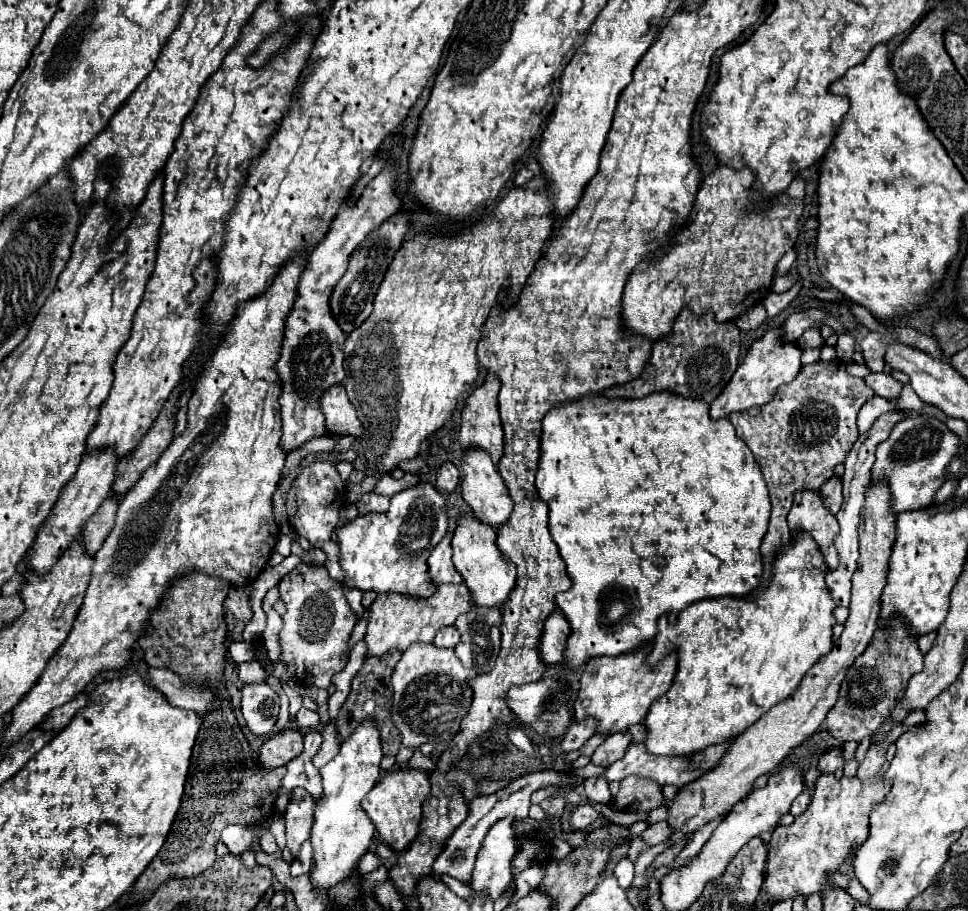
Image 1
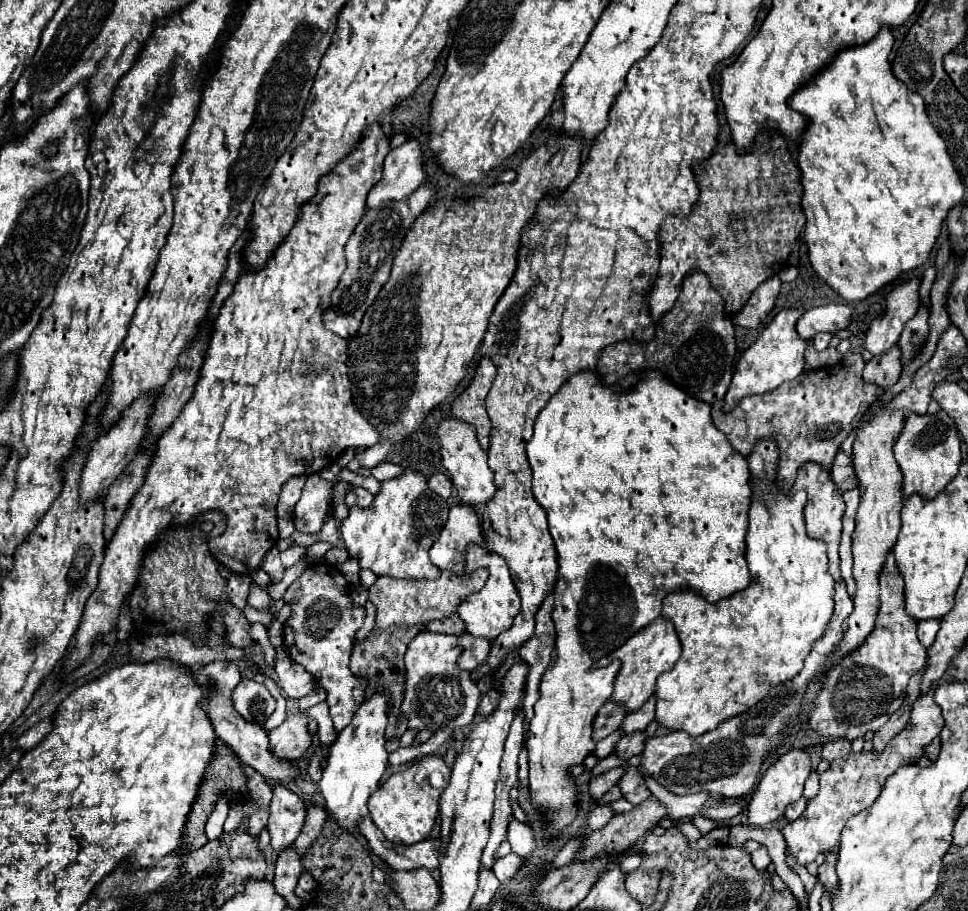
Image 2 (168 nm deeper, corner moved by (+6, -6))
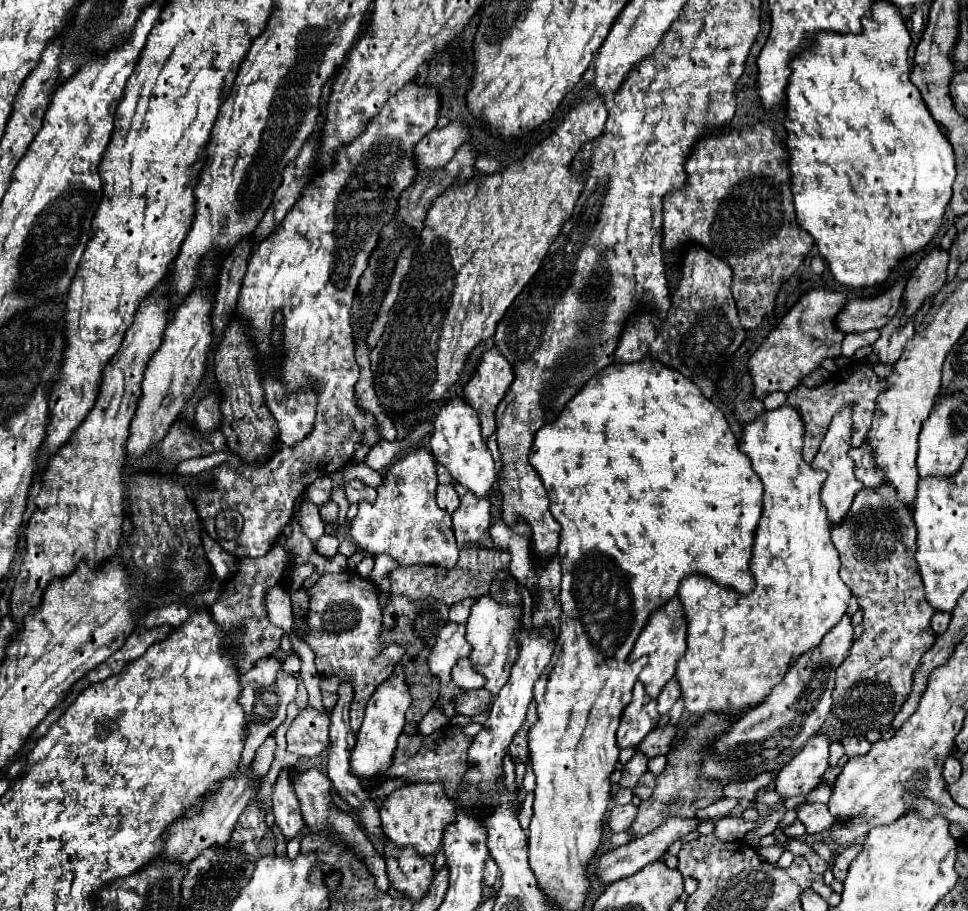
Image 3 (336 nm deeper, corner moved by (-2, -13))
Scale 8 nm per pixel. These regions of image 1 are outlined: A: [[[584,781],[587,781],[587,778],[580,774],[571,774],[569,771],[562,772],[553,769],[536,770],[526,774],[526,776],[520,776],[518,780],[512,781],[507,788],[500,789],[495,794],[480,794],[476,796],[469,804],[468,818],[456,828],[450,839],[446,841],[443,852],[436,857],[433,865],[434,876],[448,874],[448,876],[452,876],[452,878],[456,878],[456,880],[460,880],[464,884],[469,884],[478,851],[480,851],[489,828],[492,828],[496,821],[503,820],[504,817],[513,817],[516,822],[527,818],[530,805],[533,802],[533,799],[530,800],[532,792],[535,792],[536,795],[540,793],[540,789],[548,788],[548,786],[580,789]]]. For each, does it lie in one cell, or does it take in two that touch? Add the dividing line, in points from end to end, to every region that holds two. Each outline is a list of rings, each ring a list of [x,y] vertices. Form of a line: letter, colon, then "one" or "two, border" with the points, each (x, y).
A: one

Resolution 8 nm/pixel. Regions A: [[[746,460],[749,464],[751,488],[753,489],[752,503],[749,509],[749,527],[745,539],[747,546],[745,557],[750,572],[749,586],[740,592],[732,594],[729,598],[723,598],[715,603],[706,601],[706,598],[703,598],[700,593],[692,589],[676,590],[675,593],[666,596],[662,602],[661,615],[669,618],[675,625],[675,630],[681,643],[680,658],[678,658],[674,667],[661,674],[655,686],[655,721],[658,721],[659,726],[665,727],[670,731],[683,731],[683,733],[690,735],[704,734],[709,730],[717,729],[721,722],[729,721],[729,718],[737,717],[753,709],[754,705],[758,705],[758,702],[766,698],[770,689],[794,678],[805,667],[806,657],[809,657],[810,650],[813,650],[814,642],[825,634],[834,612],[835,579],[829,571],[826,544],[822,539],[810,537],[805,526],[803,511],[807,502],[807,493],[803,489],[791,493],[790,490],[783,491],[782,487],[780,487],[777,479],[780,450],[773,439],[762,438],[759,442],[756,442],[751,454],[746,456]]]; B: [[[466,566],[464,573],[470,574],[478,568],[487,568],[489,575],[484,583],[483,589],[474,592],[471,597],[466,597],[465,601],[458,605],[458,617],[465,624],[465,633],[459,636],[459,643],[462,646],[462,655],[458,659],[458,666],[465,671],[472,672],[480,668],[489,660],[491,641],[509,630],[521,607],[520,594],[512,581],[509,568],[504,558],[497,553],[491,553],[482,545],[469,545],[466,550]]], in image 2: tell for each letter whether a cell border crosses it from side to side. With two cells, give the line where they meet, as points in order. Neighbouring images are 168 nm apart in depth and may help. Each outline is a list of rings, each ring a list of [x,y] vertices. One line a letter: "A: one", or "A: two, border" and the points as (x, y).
A: one
B: two, border (465, 633), (485, 637), (490, 641)

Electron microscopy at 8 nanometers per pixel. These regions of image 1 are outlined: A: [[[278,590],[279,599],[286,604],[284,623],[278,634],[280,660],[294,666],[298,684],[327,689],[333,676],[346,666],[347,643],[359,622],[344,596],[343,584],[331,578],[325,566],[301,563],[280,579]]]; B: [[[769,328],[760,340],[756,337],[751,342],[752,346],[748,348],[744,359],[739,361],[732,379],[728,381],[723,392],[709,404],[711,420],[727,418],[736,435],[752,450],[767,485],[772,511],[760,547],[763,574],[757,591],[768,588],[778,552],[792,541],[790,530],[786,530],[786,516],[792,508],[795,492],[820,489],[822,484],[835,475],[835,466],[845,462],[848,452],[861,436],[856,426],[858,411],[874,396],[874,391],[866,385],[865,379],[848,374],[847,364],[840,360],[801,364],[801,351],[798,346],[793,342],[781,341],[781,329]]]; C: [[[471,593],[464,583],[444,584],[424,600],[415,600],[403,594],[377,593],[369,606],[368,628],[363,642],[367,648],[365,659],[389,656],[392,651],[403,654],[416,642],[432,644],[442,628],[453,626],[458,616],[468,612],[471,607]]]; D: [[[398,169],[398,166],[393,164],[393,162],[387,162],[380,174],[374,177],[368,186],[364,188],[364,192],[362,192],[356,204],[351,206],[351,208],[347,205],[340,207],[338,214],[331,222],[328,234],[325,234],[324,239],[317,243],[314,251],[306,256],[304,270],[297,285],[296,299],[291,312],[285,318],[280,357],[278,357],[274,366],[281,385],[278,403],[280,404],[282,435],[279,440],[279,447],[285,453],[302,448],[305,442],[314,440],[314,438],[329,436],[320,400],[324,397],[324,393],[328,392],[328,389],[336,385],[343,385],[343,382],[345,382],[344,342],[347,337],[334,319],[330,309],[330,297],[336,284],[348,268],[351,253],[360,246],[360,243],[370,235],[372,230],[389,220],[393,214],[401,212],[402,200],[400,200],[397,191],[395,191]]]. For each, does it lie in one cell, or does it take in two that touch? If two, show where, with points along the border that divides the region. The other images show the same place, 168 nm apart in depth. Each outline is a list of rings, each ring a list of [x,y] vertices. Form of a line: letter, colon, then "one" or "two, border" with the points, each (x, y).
A: one
B: two, border (802, 364), (796, 375), (783, 384), (765, 403), (733, 411), (726, 417)
C: one
D: one

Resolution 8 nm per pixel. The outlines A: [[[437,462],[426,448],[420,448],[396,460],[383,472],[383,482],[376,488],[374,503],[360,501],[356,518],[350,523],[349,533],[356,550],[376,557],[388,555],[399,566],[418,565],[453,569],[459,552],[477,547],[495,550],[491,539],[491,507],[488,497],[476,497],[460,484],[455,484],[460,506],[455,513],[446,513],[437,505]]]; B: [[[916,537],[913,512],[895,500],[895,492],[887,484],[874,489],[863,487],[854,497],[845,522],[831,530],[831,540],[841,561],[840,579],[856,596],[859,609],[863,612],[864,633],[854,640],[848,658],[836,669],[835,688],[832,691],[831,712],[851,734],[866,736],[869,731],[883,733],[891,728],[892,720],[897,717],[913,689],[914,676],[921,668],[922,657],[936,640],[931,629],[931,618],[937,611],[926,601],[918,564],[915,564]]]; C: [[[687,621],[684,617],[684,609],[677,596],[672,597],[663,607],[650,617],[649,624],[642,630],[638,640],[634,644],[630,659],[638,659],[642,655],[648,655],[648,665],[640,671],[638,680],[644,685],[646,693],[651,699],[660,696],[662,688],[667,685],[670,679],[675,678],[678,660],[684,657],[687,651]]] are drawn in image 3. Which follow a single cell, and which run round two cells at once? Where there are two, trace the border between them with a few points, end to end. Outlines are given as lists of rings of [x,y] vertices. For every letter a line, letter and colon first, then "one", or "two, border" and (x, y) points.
A: two, border (451, 514), (452, 532), (459, 551)
B: one
C: one

